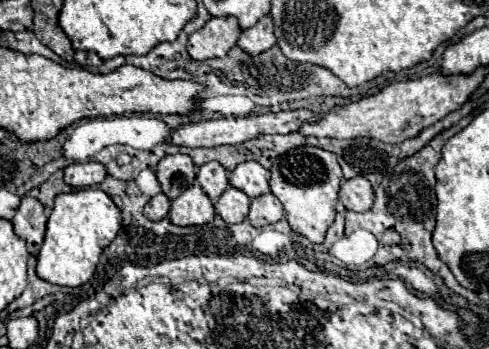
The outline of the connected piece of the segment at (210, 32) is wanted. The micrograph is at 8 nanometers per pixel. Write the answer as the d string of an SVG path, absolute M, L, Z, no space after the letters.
M210 18L200 30L190 34L186 50L192 60L222 58L238 42L240 34L236 18Z

